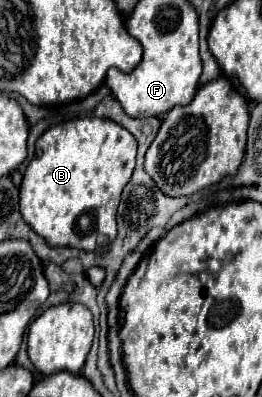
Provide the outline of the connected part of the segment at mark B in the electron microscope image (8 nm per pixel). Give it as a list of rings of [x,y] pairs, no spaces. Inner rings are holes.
[[[98,117],[72,119],[54,125],[36,141],[36,157],[30,161],[20,185],[20,213],[24,221],[48,241],[48,245],[84,251],[108,245],[116,237],[116,207],[120,203],[122,189],[132,177],[134,165],[136,139],[122,125]]]

